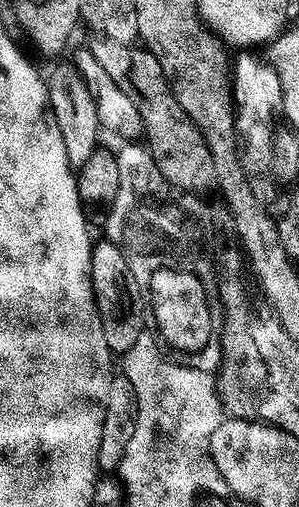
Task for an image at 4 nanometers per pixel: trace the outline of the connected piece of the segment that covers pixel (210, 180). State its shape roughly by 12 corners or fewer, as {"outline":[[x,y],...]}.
{"outline":[[102,38],[89,49],[137,106],[157,170],[182,192],[215,188],[205,138],[161,62]]}

